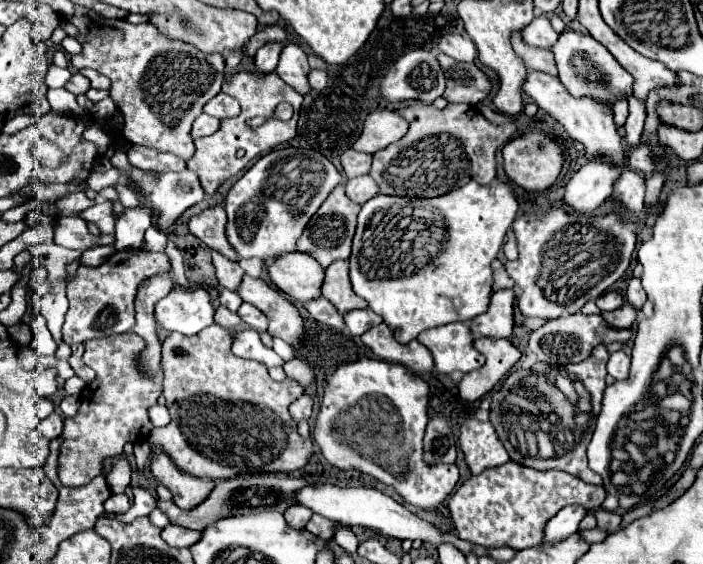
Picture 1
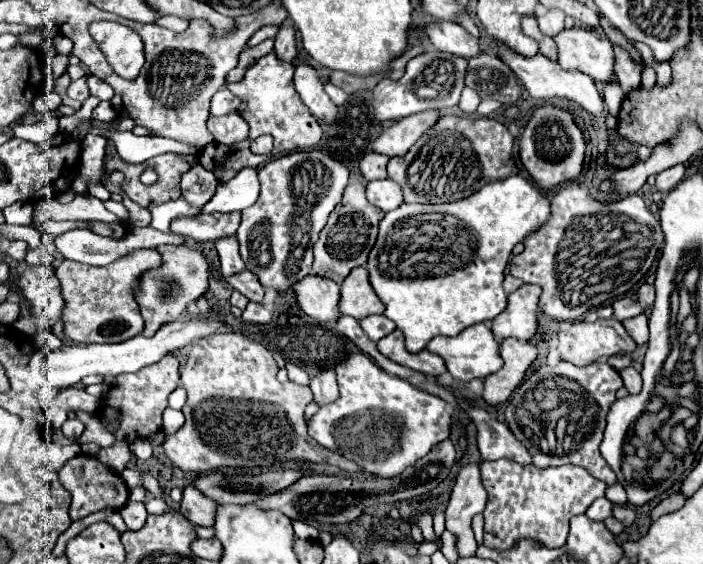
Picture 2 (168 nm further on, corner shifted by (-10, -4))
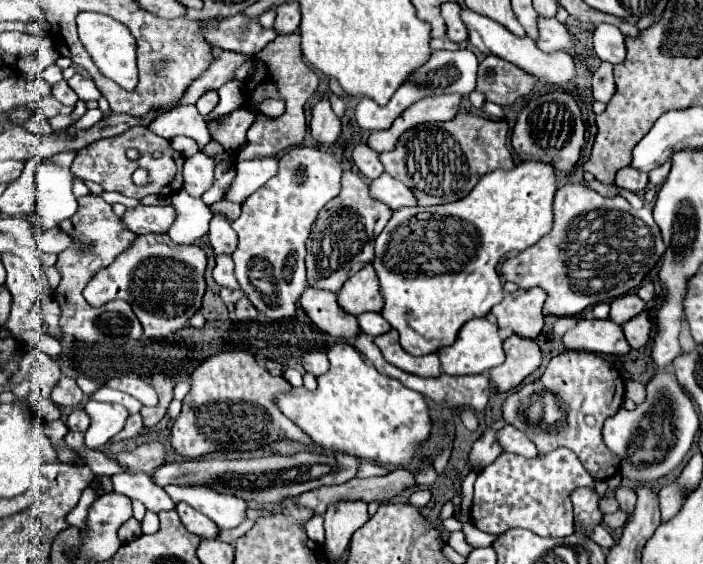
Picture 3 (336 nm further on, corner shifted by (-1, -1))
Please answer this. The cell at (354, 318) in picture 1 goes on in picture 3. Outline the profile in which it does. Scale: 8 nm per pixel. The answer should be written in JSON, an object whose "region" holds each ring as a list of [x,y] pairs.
{"region":[[[365,312],[365,314],[359,314],[359,316],[357,316],[357,322],[359,322],[361,332],[365,332],[367,336],[373,336],[373,338],[391,330],[389,322],[387,322],[381,314],[377,314],[377,312]]]}

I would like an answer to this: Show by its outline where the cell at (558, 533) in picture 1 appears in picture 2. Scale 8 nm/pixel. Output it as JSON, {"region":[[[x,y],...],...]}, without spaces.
{"region":[[[600,497],[600,499],[596,499],[596,501],[588,507],[586,515],[588,515],[590,519],[604,521],[604,519],[608,519],[608,517],[612,515],[612,503],[610,503],[606,497]]]}

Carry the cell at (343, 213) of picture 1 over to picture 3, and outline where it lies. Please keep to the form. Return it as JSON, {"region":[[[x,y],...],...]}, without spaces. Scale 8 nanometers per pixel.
{"region":[[[343,172],[339,196],[335,196],[319,212],[311,228],[311,236],[307,240],[305,266],[307,266],[309,286],[329,292],[339,292],[349,276],[353,276],[365,264],[373,262],[375,258],[373,226],[379,218],[379,212],[381,212],[381,204],[369,196],[367,182],[353,172]]]}

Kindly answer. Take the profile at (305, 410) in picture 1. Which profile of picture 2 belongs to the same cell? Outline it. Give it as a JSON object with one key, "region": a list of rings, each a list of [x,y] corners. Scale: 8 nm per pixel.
{"region":[[[322,369],[316,377],[312,377],[310,389],[312,389],[314,401],[318,405],[328,405],[328,403],[336,401],[338,385],[336,385],[336,373],[334,373],[334,369]]]}

